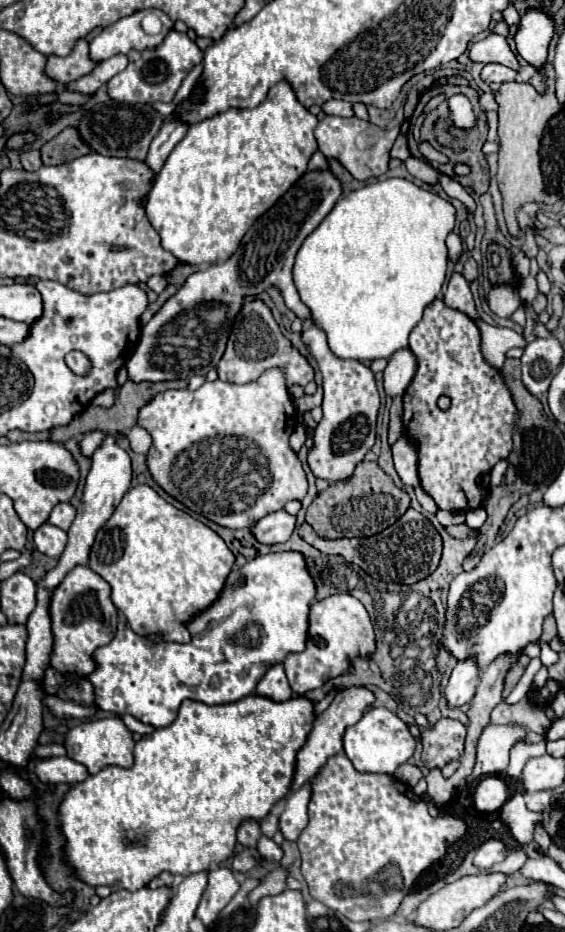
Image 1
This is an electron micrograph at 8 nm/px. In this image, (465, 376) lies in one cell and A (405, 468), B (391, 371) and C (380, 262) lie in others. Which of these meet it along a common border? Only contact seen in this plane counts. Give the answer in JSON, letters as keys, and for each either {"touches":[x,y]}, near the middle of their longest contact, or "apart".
{"A":{"touches":[416,456]},"B":{"touches":[416,368]},"C":{"touches":[420,319]}}

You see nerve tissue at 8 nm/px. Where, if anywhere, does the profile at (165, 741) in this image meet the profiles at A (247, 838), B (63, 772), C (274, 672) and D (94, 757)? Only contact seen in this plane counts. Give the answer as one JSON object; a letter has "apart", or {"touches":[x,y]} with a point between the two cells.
{"A":{"touches":[242,822]},"B":{"touches":[80,782]},"C":{"touches":[273,698]},"D":{"touches":[116,765]}}

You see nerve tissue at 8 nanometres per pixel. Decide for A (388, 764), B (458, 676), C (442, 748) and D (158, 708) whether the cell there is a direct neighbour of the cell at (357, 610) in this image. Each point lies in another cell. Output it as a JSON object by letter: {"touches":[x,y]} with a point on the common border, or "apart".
{"A":"apart","B":"apart","C":"apart","D":{"touches":[306,634]}}

